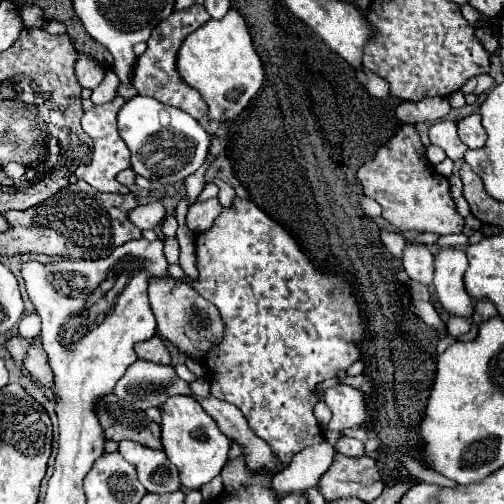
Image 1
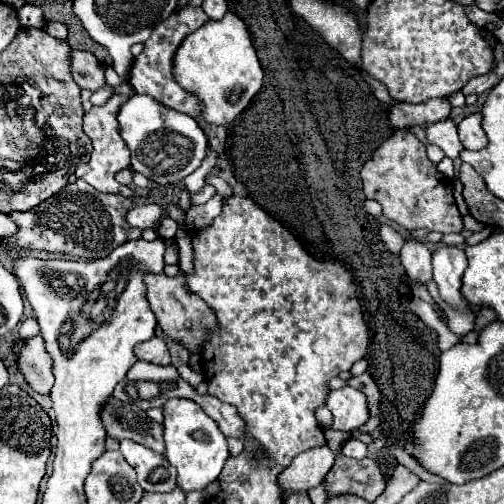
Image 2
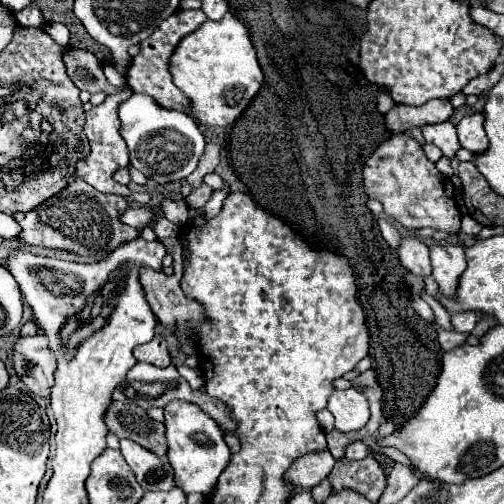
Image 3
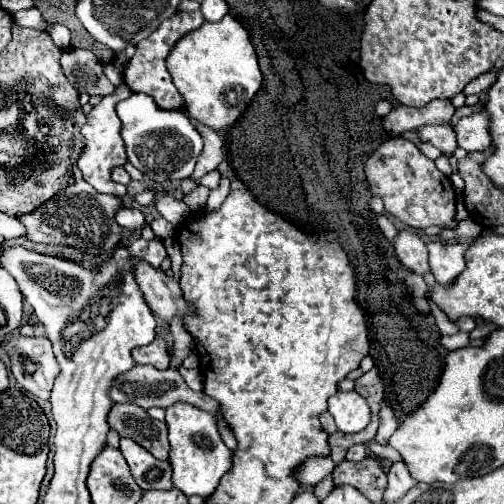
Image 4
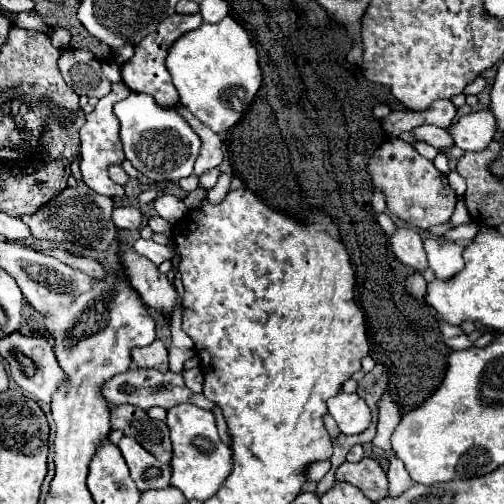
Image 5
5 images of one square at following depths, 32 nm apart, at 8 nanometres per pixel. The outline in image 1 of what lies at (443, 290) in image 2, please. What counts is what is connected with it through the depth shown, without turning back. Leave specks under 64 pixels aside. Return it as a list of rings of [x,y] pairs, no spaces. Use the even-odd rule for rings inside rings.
[[[440,248],[434,260],[434,286],[444,310],[458,316],[470,316],[474,304],[462,286],[462,276],[468,266],[466,252],[462,248]]]

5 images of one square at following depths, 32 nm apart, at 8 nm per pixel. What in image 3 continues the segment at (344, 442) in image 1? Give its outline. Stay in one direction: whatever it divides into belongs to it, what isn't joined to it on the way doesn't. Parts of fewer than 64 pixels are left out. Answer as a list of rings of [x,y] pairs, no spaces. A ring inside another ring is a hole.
[[[354,442],[346,448],[346,456],[350,460],[358,460],[358,456],[368,456],[368,448],[366,448],[364,442]]]

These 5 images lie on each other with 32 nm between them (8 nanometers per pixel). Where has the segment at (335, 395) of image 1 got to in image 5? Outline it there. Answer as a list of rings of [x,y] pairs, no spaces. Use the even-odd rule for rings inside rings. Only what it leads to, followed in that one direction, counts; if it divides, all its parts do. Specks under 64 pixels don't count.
[[[340,392],[332,400],[328,400],[328,412],[336,420],[342,434],[346,434],[346,436],[364,432],[372,420],[370,408],[358,394]]]

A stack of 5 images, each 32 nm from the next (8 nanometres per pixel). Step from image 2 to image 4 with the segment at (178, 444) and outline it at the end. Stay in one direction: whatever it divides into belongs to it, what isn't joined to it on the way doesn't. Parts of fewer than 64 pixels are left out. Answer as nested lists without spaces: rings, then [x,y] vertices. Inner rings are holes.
[[[178,402],[166,408],[166,426],[170,440],[170,466],[174,470],[172,484],[184,492],[186,498],[208,498],[216,492],[222,476],[232,468],[232,450],[226,448],[218,434],[216,418],[192,404]]]

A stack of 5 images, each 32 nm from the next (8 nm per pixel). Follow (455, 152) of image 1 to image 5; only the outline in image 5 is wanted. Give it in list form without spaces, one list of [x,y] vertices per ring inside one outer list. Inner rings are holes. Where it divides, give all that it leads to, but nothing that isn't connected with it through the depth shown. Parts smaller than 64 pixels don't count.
[[[418,126],[412,130],[412,136],[420,142],[426,142],[434,148],[444,148],[452,146],[452,138],[448,136],[448,130],[444,128],[434,128],[434,126]]]

